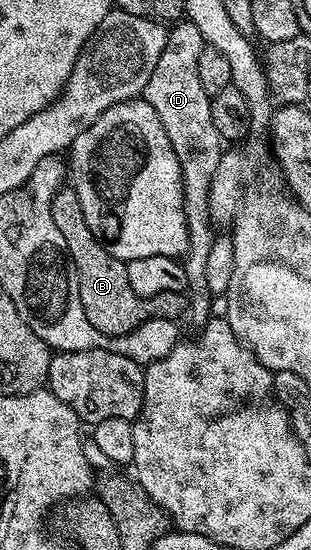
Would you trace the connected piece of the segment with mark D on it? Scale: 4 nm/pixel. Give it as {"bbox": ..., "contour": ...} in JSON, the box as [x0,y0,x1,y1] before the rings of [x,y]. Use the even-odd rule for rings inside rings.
{"bbox":[141,21,224,277],"contour":[[[178,21],[167,30],[164,53],[148,77],[148,85],[142,90],[141,98],[156,109],[156,117],[172,141],[172,149],[180,161],[182,174],[182,192],[184,193],[184,217],[190,234],[190,249],[184,259],[186,274],[194,277],[205,272],[208,253],[212,249],[215,236],[210,235],[212,227],[210,217],[210,190],[212,177],[216,177],[216,165],[220,165],[224,154],[224,140],[216,133],[216,124],[212,121],[210,95],[200,86],[199,62],[200,49],[207,46],[200,29],[189,21]]]}

